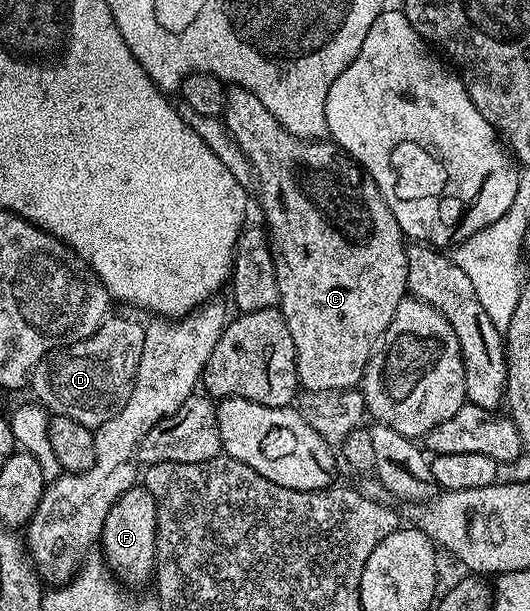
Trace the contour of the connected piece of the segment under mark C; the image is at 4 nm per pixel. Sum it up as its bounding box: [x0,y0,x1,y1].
[224,87,408,391]

